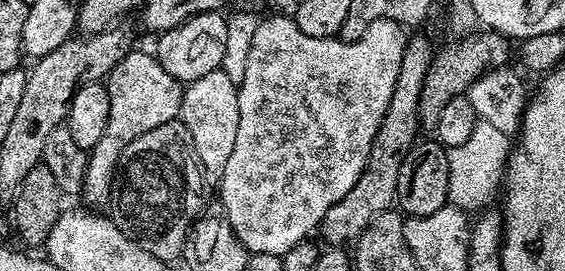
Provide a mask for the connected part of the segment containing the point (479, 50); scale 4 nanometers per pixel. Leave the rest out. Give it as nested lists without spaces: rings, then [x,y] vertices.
[[[491,29],[476,31],[472,36],[460,37],[447,45],[434,57],[424,79],[423,90],[420,92],[420,129],[427,134],[434,133],[442,114],[442,106],[458,95],[466,93],[470,85],[478,77],[493,68],[504,67],[510,60],[510,39],[500,32]]]

